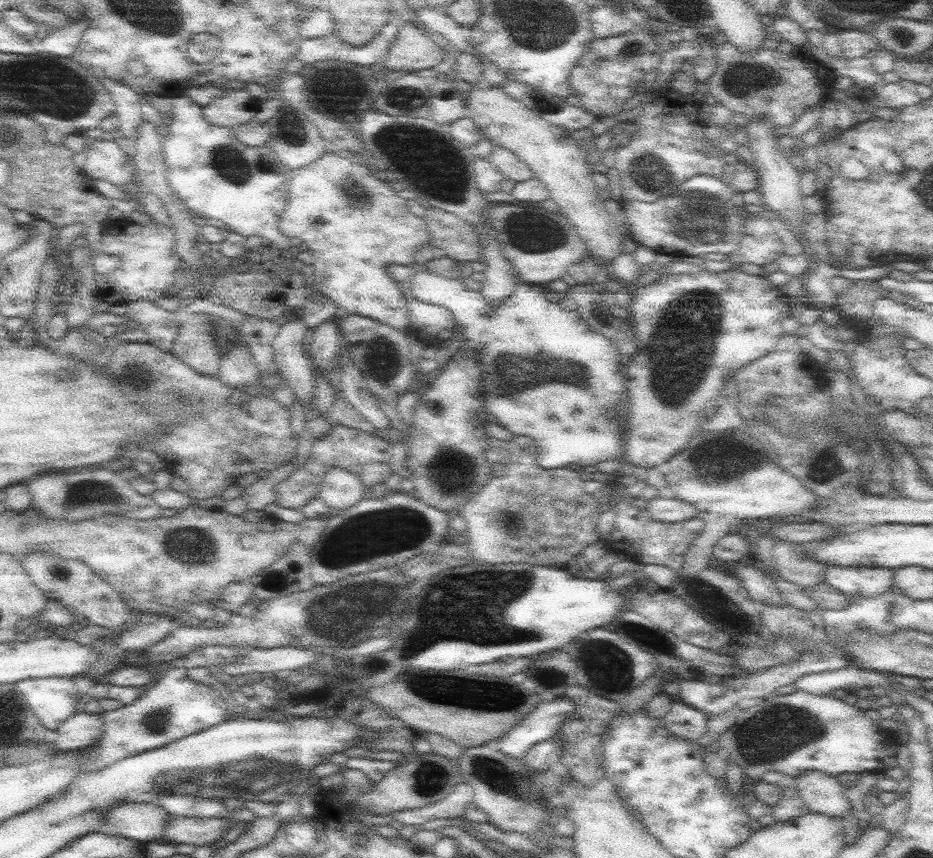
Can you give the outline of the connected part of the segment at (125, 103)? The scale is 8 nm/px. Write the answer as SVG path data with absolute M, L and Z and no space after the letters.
M110 77L103 78L101 83L116 103L116 116L119 118L121 136L135 140L144 122L141 109L143 100L139 92L136 92L130 85Z

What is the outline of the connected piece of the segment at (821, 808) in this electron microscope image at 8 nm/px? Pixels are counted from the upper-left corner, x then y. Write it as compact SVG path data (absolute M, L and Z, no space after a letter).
M807 770L796 778L796 786L810 811L848 818L848 811L856 812L850 804L846 787L821 770Z

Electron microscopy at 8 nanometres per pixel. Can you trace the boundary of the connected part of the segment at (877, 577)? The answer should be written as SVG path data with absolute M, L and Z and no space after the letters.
M825 566L825 581L840 590L846 596L864 596L864 598L874 598L882 596L895 585L895 572L893 569L878 566Z

